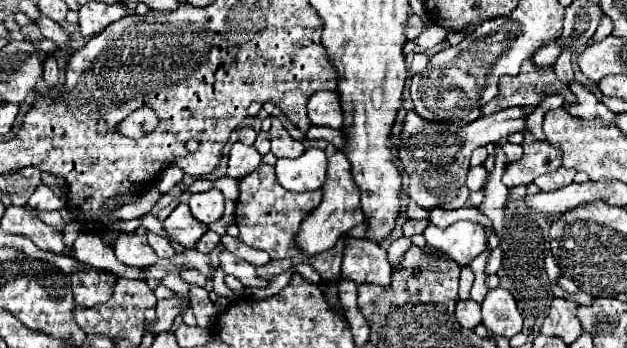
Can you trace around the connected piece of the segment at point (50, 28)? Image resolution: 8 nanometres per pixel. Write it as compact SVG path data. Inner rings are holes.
M40 16L40 18L36 20L36 26L40 28L40 32L42 32L42 36L44 36L44 38L54 40L54 42L56 42L60 48L68 44L68 32L66 32L66 30L64 30L60 24L52 22L50 18Z

